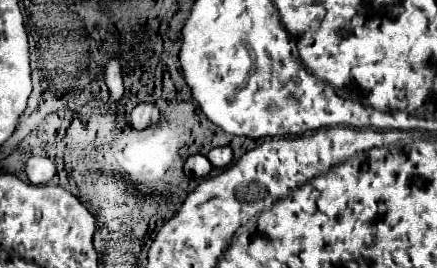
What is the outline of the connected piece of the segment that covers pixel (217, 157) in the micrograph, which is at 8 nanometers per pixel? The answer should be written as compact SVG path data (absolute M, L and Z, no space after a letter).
M217 147L207 153L207 159L211 161L213 167L227 167L233 159L233 151L231 151L231 147Z

